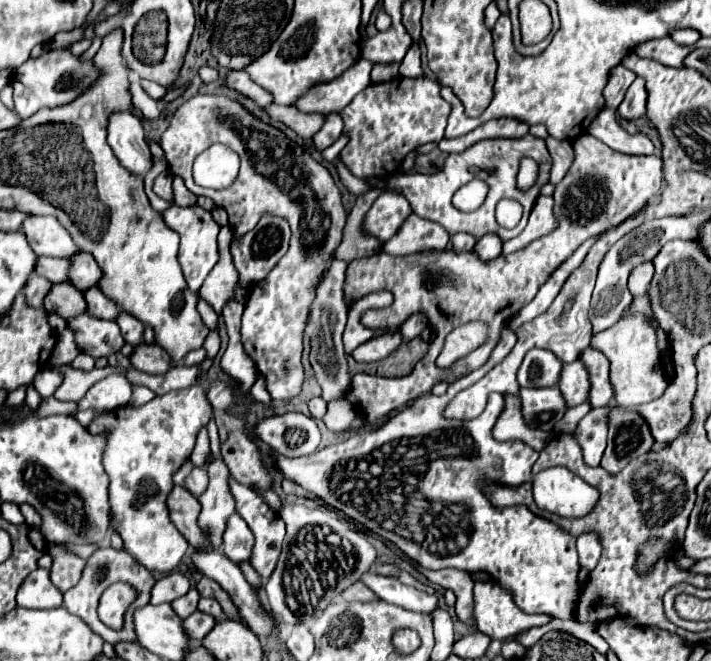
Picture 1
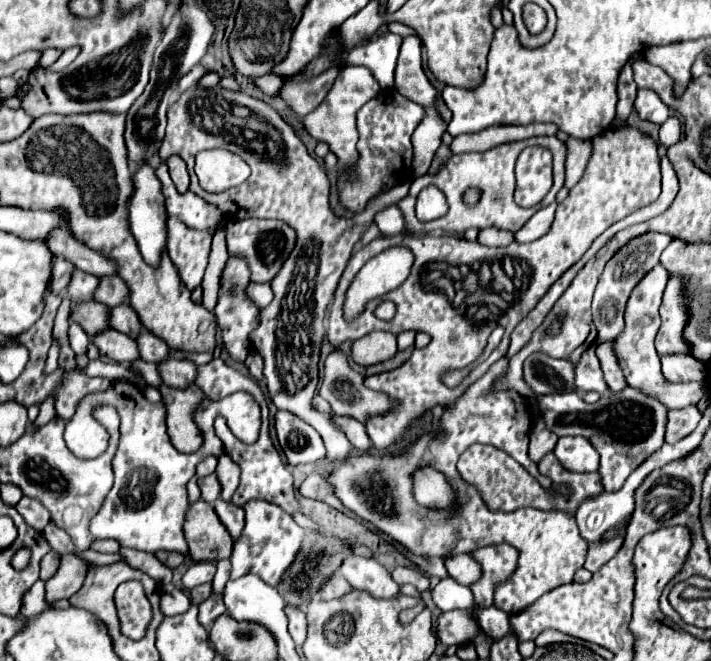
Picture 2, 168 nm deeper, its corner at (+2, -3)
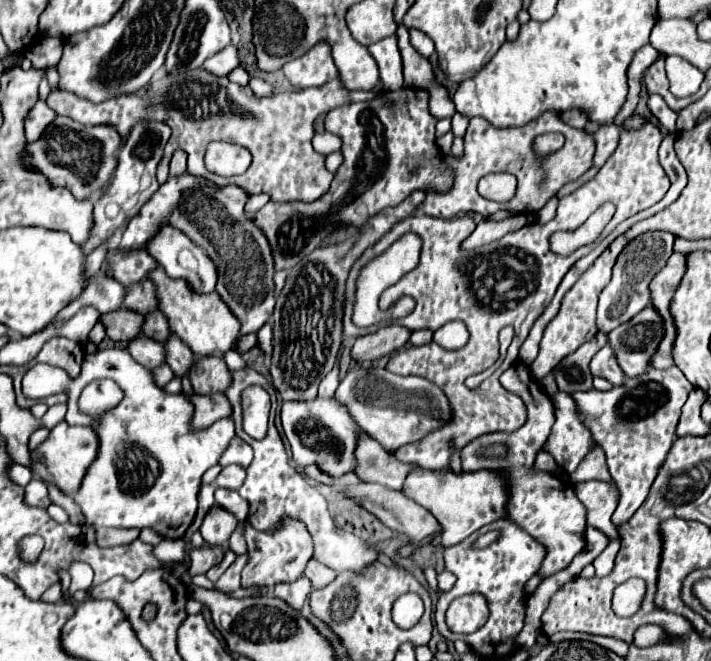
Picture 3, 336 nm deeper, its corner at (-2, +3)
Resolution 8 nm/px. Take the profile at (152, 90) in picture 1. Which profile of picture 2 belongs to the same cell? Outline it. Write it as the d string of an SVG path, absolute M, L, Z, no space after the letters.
M199 64L199 66L195 66L187 76L183 76L183 78L181 78L181 82L179 82L179 90L181 90L181 92L185 92L189 86L195 86L195 84L197 84L197 82L207 74L207 72L209 72L209 70L207 70L205 66L201 66L201 64Z

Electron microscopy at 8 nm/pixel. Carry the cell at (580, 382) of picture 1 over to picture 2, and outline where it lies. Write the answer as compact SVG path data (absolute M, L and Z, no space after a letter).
M595 344L589 346L583 352L581 360L577 362L575 384L577 384L577 390L597 390L599 394L609 392L609 386L605 384L603 372L601 372L601 364L599 364L597 354L595 354Z

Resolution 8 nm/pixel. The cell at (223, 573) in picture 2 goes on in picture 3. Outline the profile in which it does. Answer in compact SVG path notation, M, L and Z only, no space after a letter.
M239 522L237 530L233 532L233 538L229 538L229 550L233 550L237 556L241 556L241 554L247 552L245 540L243 540L243 536L241 536L241 526L243 526L243 522Z

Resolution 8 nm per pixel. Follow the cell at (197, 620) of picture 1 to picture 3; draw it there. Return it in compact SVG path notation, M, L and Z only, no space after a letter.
M239 556L239 558L223 572L223 576L215 582L215 590L223 592L223 594L235 592L235 590L241 586L241 582L239 582L241 576L239 576L239 574L241 574L243 566L245 566L245 556Z

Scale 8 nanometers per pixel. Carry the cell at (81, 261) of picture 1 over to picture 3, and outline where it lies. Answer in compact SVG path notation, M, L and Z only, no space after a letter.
M141 280L133 286L127 286L123 306L129 308L129 310L135 310L139 314L145 314L145 310L155 310L157 308L157 298L155 298L153 282Z

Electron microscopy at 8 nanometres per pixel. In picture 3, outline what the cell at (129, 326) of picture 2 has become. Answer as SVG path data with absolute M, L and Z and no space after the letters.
M153 310L153 312L145 314L145 316L143 316L141 334L147 336L147 338L153 338L155 342L165 342L165 338L169 336L167 318L165 318L159 310Z

